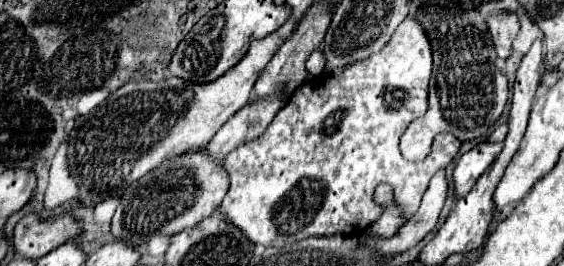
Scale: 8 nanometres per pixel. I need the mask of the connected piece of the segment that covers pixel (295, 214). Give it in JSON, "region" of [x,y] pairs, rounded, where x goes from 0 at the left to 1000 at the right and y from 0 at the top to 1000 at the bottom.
{"region":[[[720,64],[720,71],[706,94],[706,109],[699,117],[699,132],[695,132],[691,162],[684,169],[684,184],[677,184],[677,192],[667,199],[663,214],[652,214],[649,229],[635,229],[635,237],[613,252],[603,289],[599,289],[599,282],[567,282],[567,289],[550,297],[550,305],[546,305],[543,320],[535,320],[532,335],[525,335],[525,342],[514,357],[511,387],[489,425],[489,440],[482,447],[482,462],[472,477],[472,492],[468,492],[461,515],[454,515],[454,523],[443,530],[443,538],[426,545],[422,560],[415,560],[415,568],[397,598],[397,635],[401,635],[404,665],[408,665],[408,703],[404,703],[401,741],[397,741],[394,763],[390,763],[390,793],[397,801],[401,831],[404,831],[408,846],[422,853],[450,921],[468,921],[468,929],[507,929],[507,921],[521,921],[521,914],[528,914],[528,906],[535,906],[535,898],[546,898],[546,891],[557,891],[557,883],[560,883],[560,891],[564,891],[564,883],[596,883],[596,876],[603,876],[603,883],[635,883],[635,876],[642,876],[645,861],[652,861],[652,853],[677,808],[677,793],[681,793],[681,778],[663,756],[663,718],[667,718],[667,703],[670,703],[674,688],[691,688],[691,695],[695,695],[699,771],[706,778],[709,808],[713,808],[716,823],[730,816],[730,808],[741,793],[745,748],[748,748],[748,733],[752,733],[752,718],[755,718],[762,673],[805,598],[805,583],[812,575],[812,560],[816,560],[816,545],[819,545],[816,523],[809,523],[805,508],[798,508],[798,500],[780,500],[780,508],[773,508],[770,538],[766,538],[766,568],[762,568],[762,583],[759,583],[752,605],[720,605],[720,598],[713,590],[713,575],[709,575],[706,530],[709,530],[713,500],[720,492],[720,477],[723,477],[734,447],[741,447],[745,432],[752,432],[755,410],[759,410],[759,305],[762,305],[762,282],[766,282],[766,177],[762,177],[762,147],[759,147],[755,117],[748,109],[748,86],[745,86],[745,79],[738,79],[734,64]]]}

